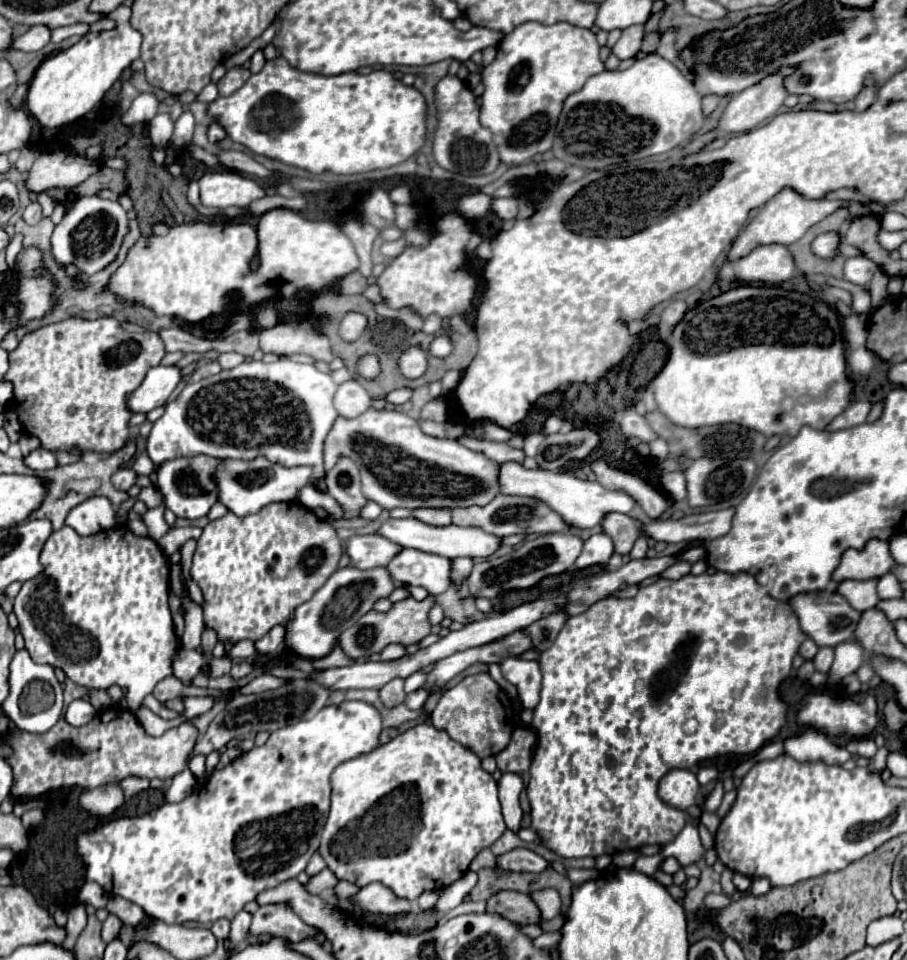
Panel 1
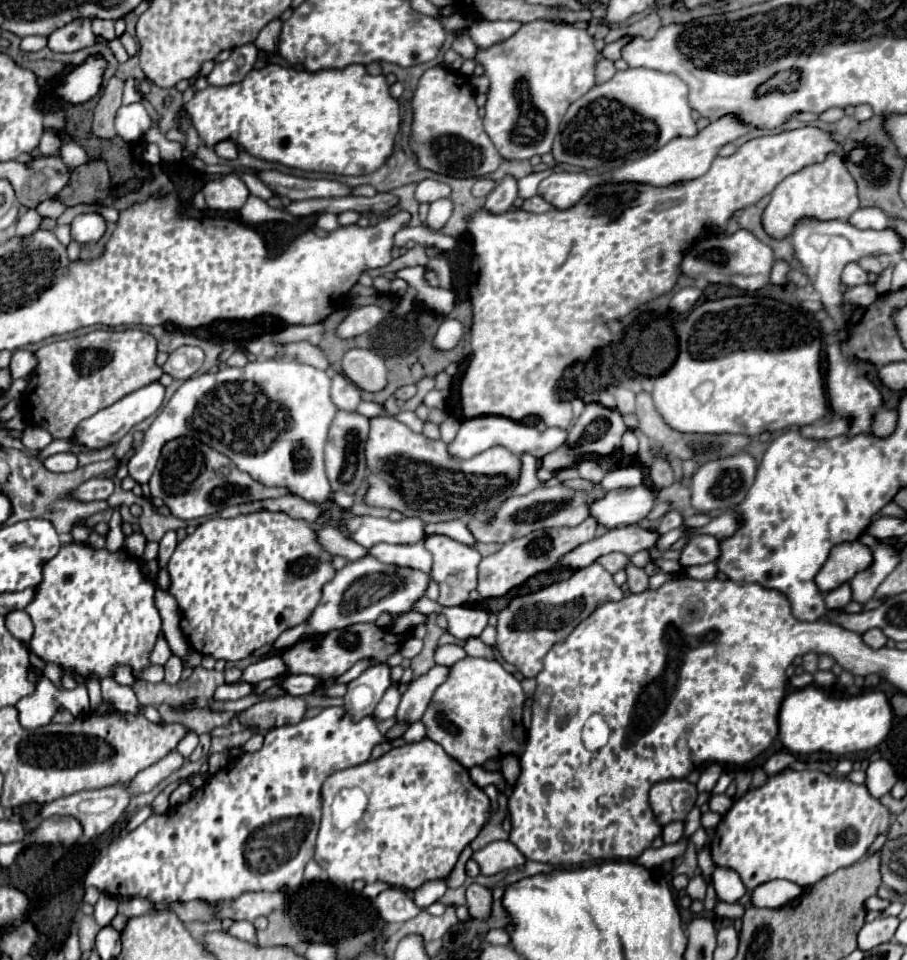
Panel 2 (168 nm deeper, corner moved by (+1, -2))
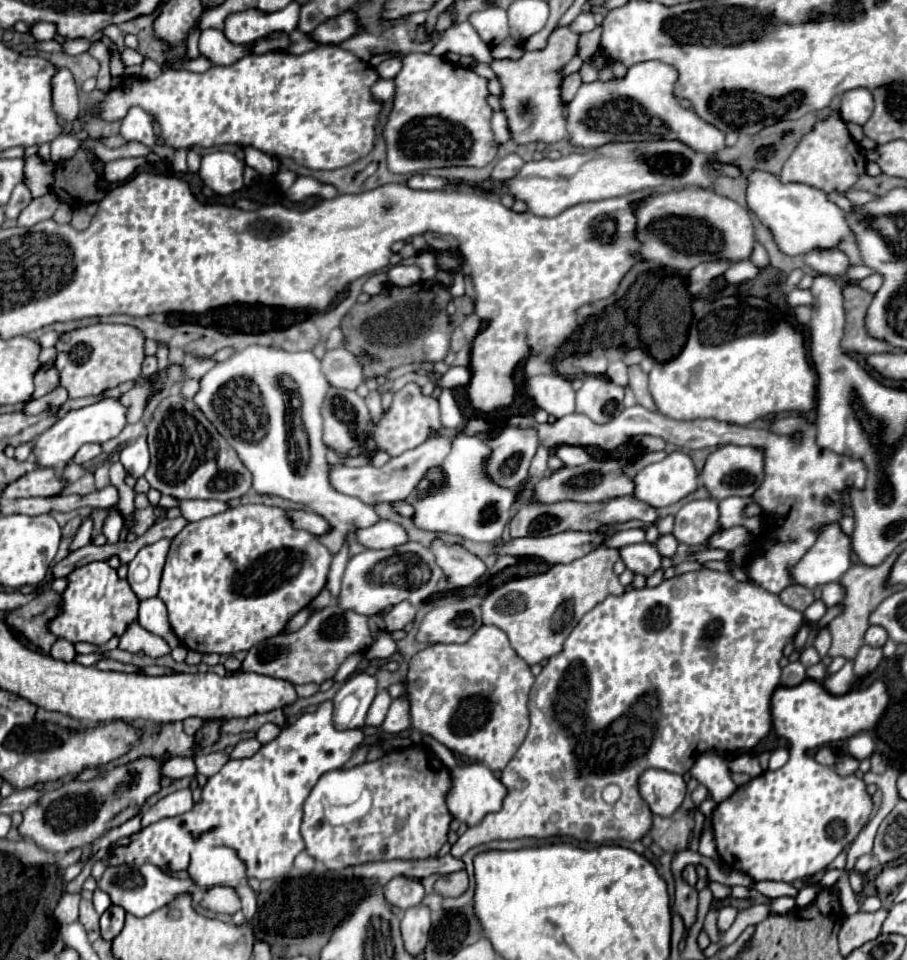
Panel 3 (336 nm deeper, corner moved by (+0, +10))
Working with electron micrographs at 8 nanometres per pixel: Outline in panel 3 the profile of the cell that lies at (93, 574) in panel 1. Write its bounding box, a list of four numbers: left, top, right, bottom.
[50,561,138,645]

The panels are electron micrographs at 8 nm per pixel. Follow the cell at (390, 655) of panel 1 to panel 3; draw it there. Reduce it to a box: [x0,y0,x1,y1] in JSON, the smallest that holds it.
[334,673,376,729]

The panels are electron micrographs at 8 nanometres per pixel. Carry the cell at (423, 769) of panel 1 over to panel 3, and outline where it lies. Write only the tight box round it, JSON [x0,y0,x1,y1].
[304,747,452,871]

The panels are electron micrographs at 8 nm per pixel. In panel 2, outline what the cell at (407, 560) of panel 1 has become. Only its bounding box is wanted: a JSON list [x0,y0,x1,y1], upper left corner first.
[369,543,433,573]

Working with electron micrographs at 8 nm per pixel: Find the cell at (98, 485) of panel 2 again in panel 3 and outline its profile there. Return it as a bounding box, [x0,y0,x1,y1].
[2,469,62,499]

